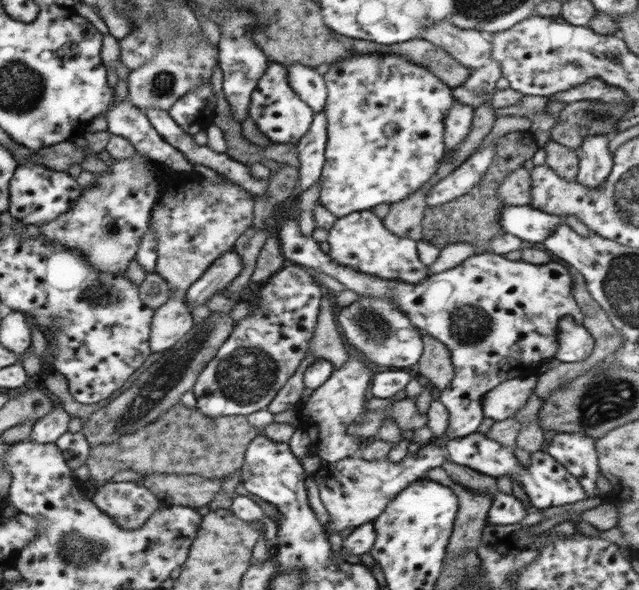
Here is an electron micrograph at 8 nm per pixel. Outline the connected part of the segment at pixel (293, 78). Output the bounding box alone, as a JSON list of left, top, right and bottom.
[287,64,328,114]

